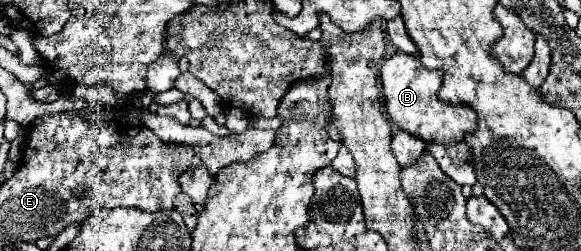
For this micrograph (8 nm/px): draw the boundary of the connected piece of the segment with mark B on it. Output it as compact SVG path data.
M402 51L394 53L382 63L380 79L386 95L386 111L390 119L410 135L416 135L424 143L444 143L452 145L464 139L466 133L472 133L478 127L476 113L464 105L450 105L436 97L436 91L442 83L442 73L426 69L418 57L406 55Z

